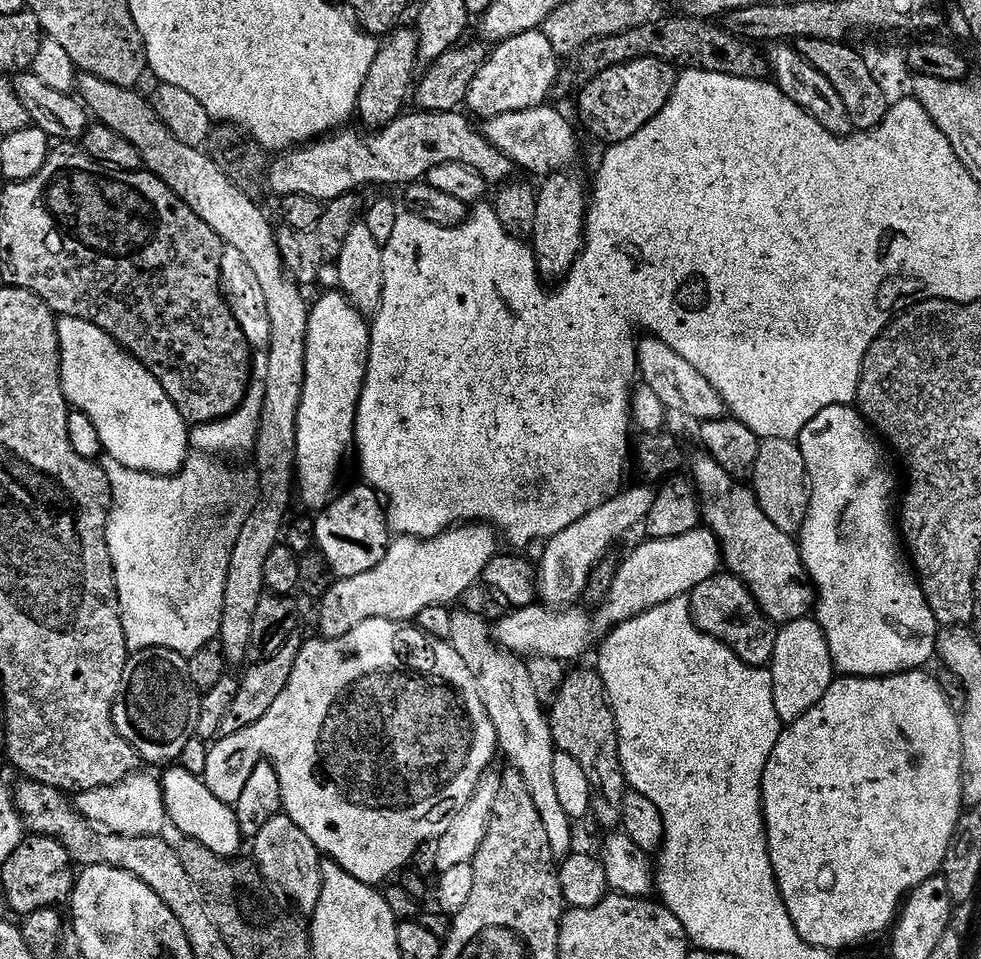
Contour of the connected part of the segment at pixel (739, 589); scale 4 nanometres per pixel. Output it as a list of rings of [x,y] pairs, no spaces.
[[[717,574],[706,578],[690,594],[692,617],[700,631],[710,634],[718,642],[725,644],[742,662],[755,668],[771,665],[776,645],[777,625],[758,606],[750,590],[734,575]]]

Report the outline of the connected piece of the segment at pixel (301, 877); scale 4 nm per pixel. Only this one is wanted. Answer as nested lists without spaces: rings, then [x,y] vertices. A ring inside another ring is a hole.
[[[286,814],[270,818],[262,830],[251,841],[251,859],[260,873],[273,889],[285,892],[292,899],[297,913],[310,914],[318,906],[322,895],[322,853],[316,849],[314,842],[306,838],[306,830],[295,824]]]

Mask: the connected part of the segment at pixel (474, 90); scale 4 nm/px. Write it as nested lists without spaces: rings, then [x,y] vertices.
[[[543,30],[499,41],[489,51],[488,61],[482,70],[478,70],[478,78],[474,78],[470,86],[467,107],[472,107],[480,118],[536,108],[552,96],[552,87],[556,85],[556,75],[559,73],[556,51],[554,46],[550,46],[550,38],[546,38]]]

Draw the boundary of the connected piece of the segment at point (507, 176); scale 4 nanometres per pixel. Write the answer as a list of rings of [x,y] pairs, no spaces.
[[[412,110],[379,131],[333,131],[307,146],[279,153],[266,172],[266,184],[268,182],[280,198],[305,196],[331,202],[359,193],[359,188],[367,184],[415,184],[423,181],[434,166],[442,166],[442,162],[462,162],[466,166],[474,166],[474,170],[478,170],[478,174],[482,174],[482,178],[492,186],[511,181],[514,176],[512,160],[498,146],[491,144],[483,131],[477,125],[475,128],[464,114],[460,110]]]

